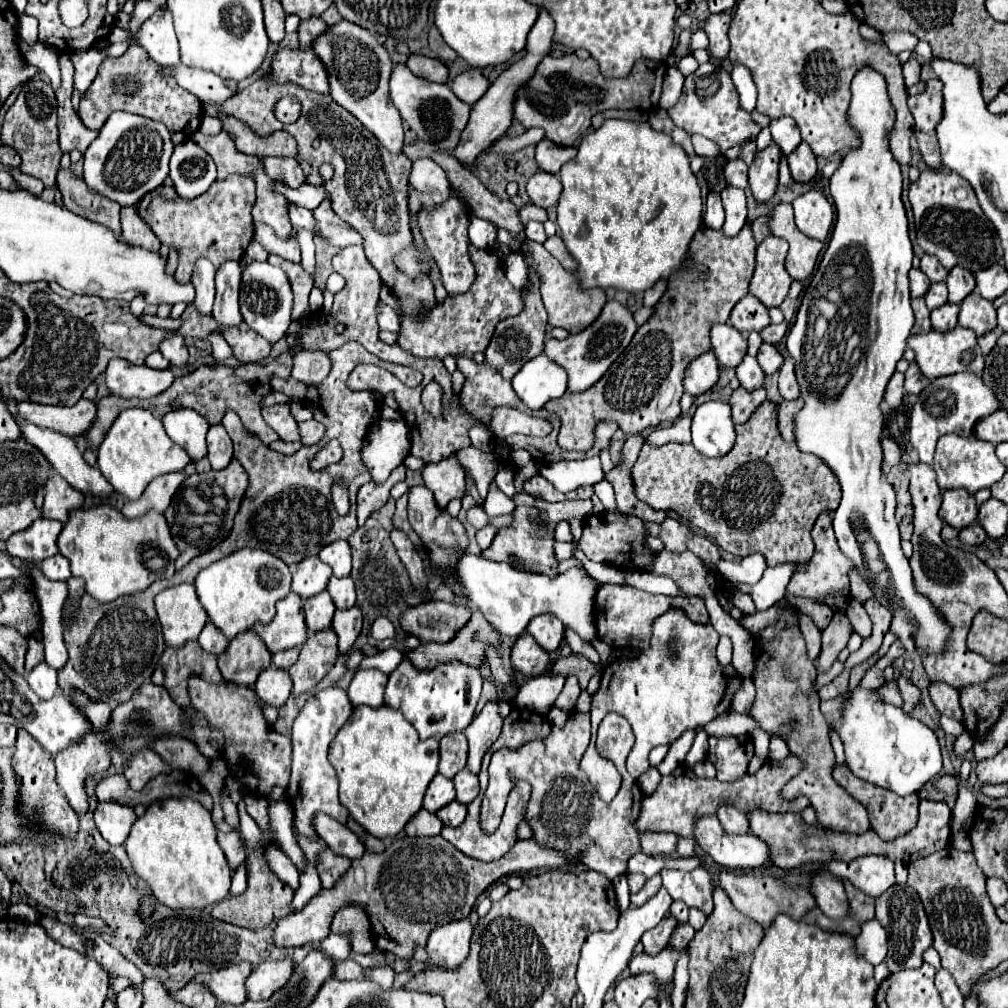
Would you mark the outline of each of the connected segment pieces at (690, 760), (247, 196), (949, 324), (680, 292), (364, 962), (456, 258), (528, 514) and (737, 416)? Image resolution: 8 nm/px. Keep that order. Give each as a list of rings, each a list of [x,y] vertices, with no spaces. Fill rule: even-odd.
[[[701,730],[695,736],[695,742],[693,742],[693,746],[691,746],[691,750],[689,750],[687,758],[685,758],[685,764],[689,768],[693,768],[697,762],[701,762],[705,758],[705,754],[707,754],[707,732]]]
[[[229,176],[229,180],[215,182],[205,194],[193,200],[183,200],[173,186],[161,184],[153,192],[147,192],[135,208],[161,244],[177,250],[179,266],[175,278],[179,284],[187,284],[191,282],[191,272],[199,258],[207,258],[215,268],[219,268],[227,260],[239,260],[243,256],[253,242],[251,208],[255,200],[253,180],[245,176]]]
[[[943,304],[931,312],[931,322],[937,332],[949,332],[957,326],[957,314],[959,306],[957,304]]]
[[[745,224],[737,236],[725,236],[719,228],[701,226],[693,238],[691,252],[695,262],[703,262],[711,270],[711,278],[697,280],[691,276],[673,276],[669,280],[665,294],[655,306],[655,314],[637,328],[627,350],[613,362],[607,374],[593,384],[593,388],[581,394],[563,394],[561,398],[549,400],[543,408],[561,420],[559,446],[563,450],[587,452],[594,444],[595,426],[603,420],[613,420],[627,436],[623,448],[623,462],[615,466],[605,478],[615,488],[617,508],[629,516],[637,516],[651,522],[663,522],[665,512],[655,514],[655,510],[635,496],[631,468],[637,454],[645,442],[643,434],[647,428],[655,428],[661,422],[677,420],[681,414],[679,400],[683,396],[683,374],[685,368],[701,354],[711,350],[709,330],[717,322],[727,322],[733,306],[747,294],[753,268],[755,268],[755,238],[751,224]],[[607,386],[607,402],[605,402]]]
[[[351,954],[351,958],[355,960],[355,962],[359,962],[363,968],[369,968],[369,966],[375,966],[375,964],[379,964],[379,962],[383,962],[383,954],[375,954],[375,956],[363,956],[363,954]]]
[[[453,194],[445,204],[421,208],[421,212],[419,212],[419,230],[425,238],[429,254],[435,258],[435,262],[441,268],[441,280],[449,294],[461,294],[461,292],[469,290],[469,286],[473,284],[475,268],[473,268],[473,264],[469,260],[469,252],[467,252],[467,246],[469,246],[467,226],[469,226],[467,206],[457,198],[457,194]]]
[[[515,494],[513,498],[515,510],[513,510],[513,522],[505,528],[497,530],[497,536],[493,538],[491,546],[483,550],[481,554],[489,560],[497,562],[507,562],[513,564],[515,568],[523,570],[533,570],[537,574],[545,574],[549,578],[559,576],[559,560],[555,558],[555,526],[561,520],[585,520],[591,514],[591,500],[567,500],[567,502],[547,502],[543,498],[535,498],[531,494]]]
[[[737,388],[731,394],[729,406],[731,406],[731,416],[735,424],[743,424],[749,420],[749,416],[761,406],[761,402],[765,400],[765,388],[759,388],[755,392],[747,392],[745,388]]]

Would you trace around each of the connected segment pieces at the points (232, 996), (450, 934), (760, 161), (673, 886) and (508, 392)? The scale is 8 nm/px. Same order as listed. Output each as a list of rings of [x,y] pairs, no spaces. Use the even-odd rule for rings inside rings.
[[[239,962],[229,968],[221,968],[217,972],[197,974],[191,982],[197,982],[197,984],[203,984],[205,988],[209,988],[221,1004],[225,1004],[225,1002],[243,1004],[247,1000],[245,976],[249,974],[249,968],[251,968],[251,964]]]
[[[467,918],[453,920],[435,928],[429,934],[425,946],[429,954],[429,962],[445,970],[455,970],[457,964],[461,964],[461,960],[465,960],[469,954],[471,934],[473,934],[473,926],[469,924]]]
[[[769,144],[765,150],[757,152],[753,164],[749,166],[749,188],[757,202],[769,202],[777,192],[779,176],[779,148]]]
[[[697,868],[695,872],[679,872],[679,870],[661,870],[663,888],[671,894],[673,900],[685,902],[689,908],[695,906],[705,914],[713,912],[713,878],[705,868]]]
[[[457,358],[457,368],[465,374],[461,404],[477,420],[489,420],[493,406],[509,406],[523,412],[523,404],[511,388],[511,382],[493,372],[487,364],[477,364],[471,358]]]

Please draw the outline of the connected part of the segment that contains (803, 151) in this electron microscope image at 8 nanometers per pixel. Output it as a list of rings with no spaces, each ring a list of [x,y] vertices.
[[[801,142],[797,146],[797,150],[787,156],[787,162],[789,162],[791,176],[795,182],[809,182],[817,176],[815,156],[813,156],[809,144],[805,144],[805,142]]]

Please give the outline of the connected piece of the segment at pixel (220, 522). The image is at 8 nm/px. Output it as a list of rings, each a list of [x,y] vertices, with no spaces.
[[[231,460],[231,464],[219,472],[211,470],[209,474],[193,474],[179,486],[169,508],[165,510],[165,520],[179,548],[179,556],[175,560],[177,570],[181,570],[193,556],[199,556],[201,552],[213,548],[229,534],[245,488],[247,472],[241,468],[241,464],[237,464],[237,460]]]

